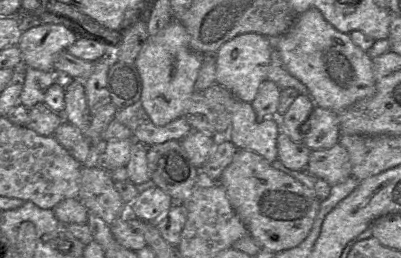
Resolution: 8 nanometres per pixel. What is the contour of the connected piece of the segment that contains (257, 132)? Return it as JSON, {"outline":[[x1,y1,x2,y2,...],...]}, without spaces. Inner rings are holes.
{"outline":[[238,101,232,115,228,139,238,150,250,150,269,163,277,160,279,118,259,118,250,103]]}

